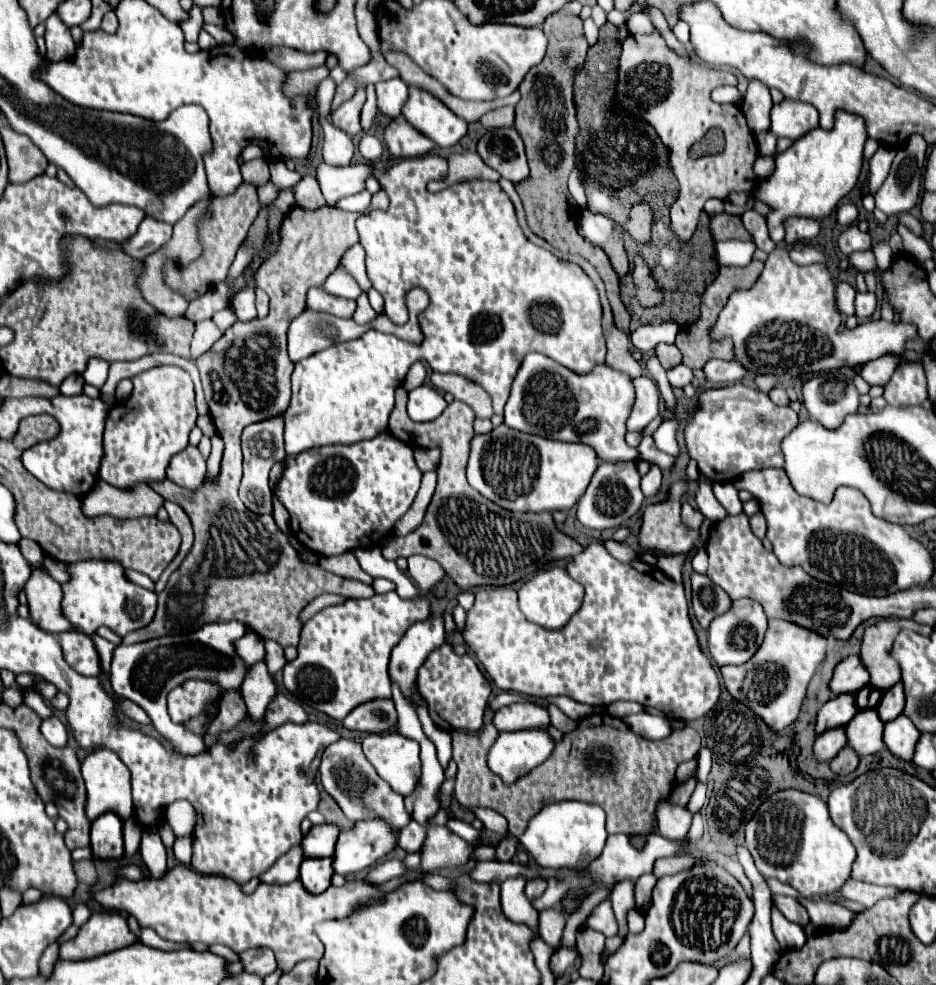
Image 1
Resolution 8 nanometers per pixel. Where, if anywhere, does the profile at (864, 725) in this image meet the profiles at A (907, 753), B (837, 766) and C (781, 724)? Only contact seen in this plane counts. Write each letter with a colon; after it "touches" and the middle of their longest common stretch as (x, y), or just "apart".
A: touches (882, 737)
B: touches (853, 752)
C: apart

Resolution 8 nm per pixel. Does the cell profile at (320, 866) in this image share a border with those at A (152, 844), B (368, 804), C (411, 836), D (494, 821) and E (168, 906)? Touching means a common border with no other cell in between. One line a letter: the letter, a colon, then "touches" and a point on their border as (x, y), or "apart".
A: apart
B: apart
C: apart
D: apart
E: touches (308, 891)

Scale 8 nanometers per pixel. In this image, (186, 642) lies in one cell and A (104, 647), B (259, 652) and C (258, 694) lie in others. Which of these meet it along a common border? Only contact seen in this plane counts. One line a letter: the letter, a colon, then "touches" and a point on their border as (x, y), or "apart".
A: touches (111, 659)
B: touches (238, 652)
C: touches (245, 678)

